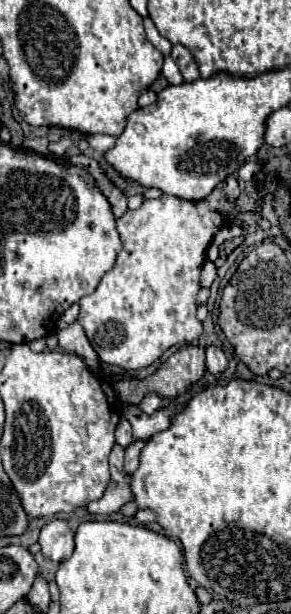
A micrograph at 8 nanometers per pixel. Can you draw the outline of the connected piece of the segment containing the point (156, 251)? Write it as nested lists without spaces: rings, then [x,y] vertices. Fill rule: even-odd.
[[[217,186],[217,188],[213,190],[213,194],[209,194],[209,196],[207,196],[205,200],[201,200],[201,202],[189,202],[189,200],[181,200],[181,198],[163,194],[159,200],[145,200],[137,210],[127,210],[127,212],[117,220],[117,230],[119,230],[121,240],[123,240],[123,250],[119,252],[119,258],[117,258],[117,262],[115,262],[115,268],[113,268],[109,274],[103,276],[99,288],[97,288],[93,294],[89,294],[89,296],[85,296],[85,298],[79,300],[79,306],[81,306],[81,310],[79,310],[79,324],[83,326],[83,330],[85,330],[91,346],[95,348],[95,352],[99,354],[99,358],[101,358],[103,362],[107,362],[107,364],[111,364],[111,366],[119,366],[119,368],[123,368],[123,370],[147,368],[149,364],[153,364],[153,362],[155,362],[165,350],[169,350],[171,346],[175,346],[175,344],[191,344],[191,342],[195,342],[195,340],[201,336],[203,324],[201,324],[201,322],[197,320],[197,316],[195,316],[195,312],[197,312],[195,296],[197,296],[197,292],[199,292],[199,288],[201,288],[201,286],[199,286],[199,272],[201,272],[201,266],[203,266],[203,262],[205,262],[205,250],[207,250],[207,246],[211,244],[213,236],[215,236],[217,230],[223,226],[223,222],[227,220],[227,214],[229,214],[233,208],[235,208],[235,202],[229,202],[229,200],[225,198],[225,194],[223,194],[223,188]]]

